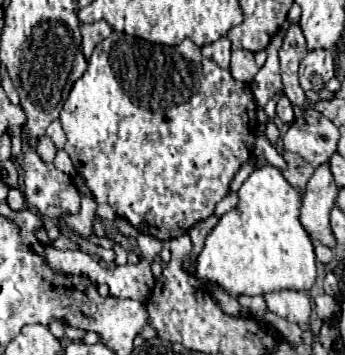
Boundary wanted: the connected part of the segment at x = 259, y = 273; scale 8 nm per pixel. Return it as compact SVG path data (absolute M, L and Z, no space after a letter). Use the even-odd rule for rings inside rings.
M272 165L254 169L238 191L238 205L222 215L208 233L206 247L196 259L196 277L214 281L236 295L310 289L316 279L316 257L310 235L298 217L300 195L284 175Z

